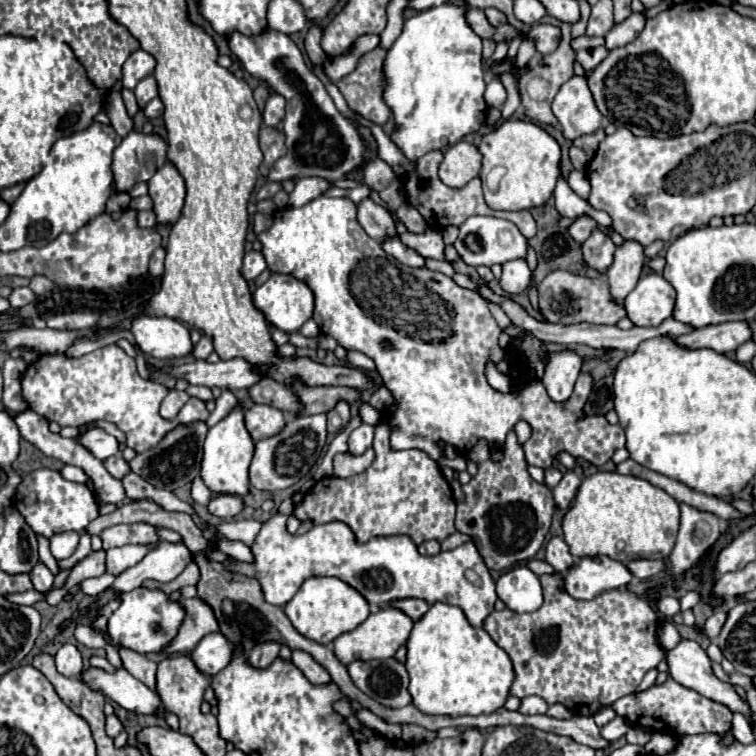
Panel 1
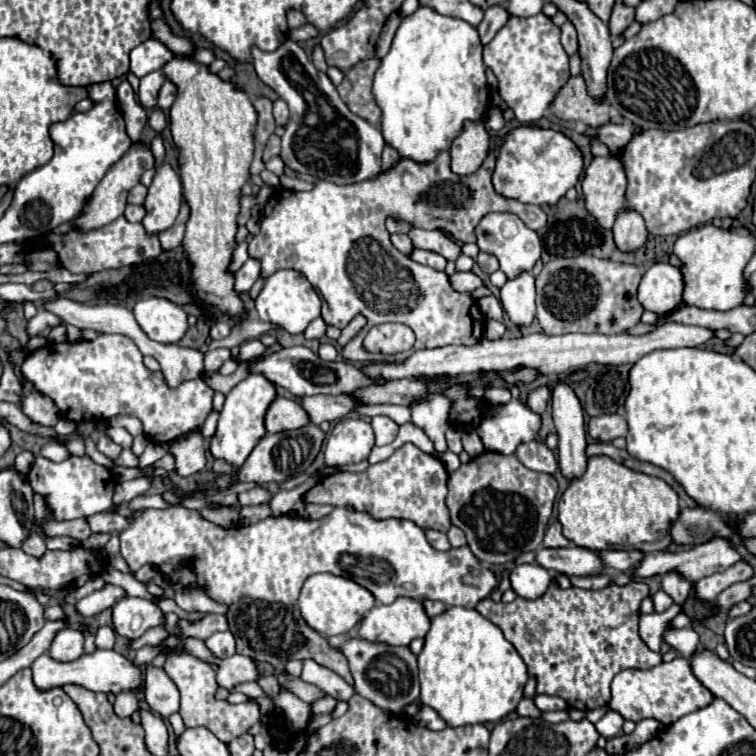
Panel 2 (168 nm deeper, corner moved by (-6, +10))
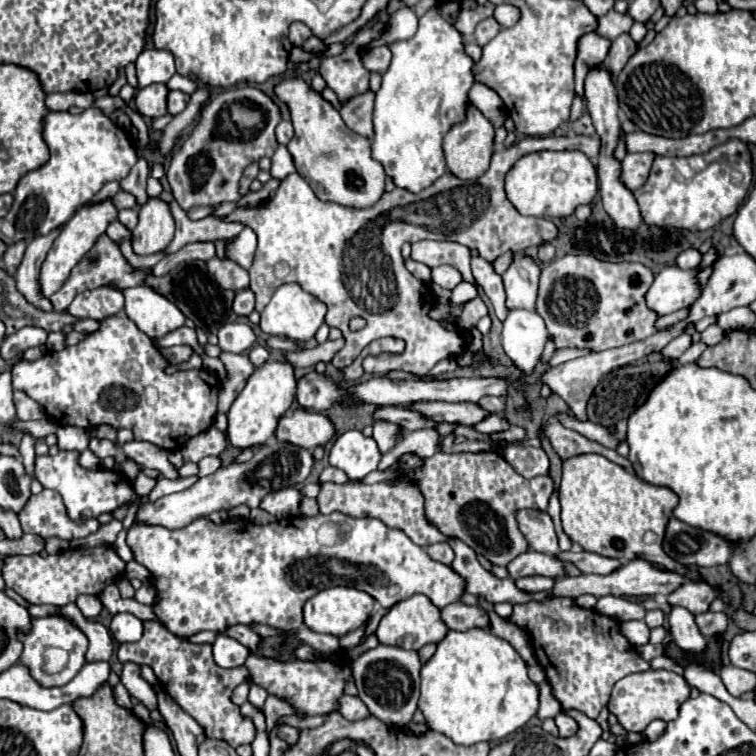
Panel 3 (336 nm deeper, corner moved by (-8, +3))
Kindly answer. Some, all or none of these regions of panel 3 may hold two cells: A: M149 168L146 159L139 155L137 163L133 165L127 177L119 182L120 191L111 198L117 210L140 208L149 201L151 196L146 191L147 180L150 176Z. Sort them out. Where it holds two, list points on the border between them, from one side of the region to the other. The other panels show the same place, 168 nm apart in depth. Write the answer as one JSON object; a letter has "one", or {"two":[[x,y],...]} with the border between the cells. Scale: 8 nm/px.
{"A":{"two":[[120,190],[129,192],[134,197],[138,207]]}}

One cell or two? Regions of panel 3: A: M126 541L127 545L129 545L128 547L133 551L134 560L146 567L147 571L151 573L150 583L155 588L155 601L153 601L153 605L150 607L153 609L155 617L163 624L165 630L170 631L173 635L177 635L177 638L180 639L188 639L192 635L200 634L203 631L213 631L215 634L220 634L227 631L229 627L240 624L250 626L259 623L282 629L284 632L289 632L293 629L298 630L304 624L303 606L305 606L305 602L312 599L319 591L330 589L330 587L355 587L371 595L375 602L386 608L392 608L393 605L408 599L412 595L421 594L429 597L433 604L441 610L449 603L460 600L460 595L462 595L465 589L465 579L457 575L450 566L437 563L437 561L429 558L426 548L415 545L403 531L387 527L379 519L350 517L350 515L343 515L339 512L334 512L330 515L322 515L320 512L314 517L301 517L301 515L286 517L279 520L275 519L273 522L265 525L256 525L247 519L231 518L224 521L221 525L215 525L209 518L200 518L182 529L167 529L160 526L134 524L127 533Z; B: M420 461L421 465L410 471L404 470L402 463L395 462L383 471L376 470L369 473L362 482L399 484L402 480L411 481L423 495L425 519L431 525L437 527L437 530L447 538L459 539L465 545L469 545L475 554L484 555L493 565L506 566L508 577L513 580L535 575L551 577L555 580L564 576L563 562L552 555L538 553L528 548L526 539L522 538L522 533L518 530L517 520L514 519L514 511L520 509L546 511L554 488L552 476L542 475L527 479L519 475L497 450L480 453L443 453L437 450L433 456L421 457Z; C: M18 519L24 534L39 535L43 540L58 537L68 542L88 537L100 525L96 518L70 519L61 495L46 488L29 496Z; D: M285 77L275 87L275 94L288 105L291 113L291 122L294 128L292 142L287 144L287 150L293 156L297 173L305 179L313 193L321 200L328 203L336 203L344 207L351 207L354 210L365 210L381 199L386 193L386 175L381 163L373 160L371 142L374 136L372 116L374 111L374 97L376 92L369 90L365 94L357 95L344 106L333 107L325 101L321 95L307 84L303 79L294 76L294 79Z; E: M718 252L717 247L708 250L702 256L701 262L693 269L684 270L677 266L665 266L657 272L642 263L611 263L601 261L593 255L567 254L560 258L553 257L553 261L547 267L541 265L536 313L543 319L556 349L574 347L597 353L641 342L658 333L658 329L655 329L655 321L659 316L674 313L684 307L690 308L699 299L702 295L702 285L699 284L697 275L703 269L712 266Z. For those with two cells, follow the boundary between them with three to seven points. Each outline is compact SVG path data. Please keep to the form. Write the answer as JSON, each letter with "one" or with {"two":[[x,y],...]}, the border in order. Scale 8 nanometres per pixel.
{"A":"one","B":{"two":[[529,549],[521,552],[506,566]]},"C":"one","D":{"two":[[338,108],[340,118],[344,123],[351,130],[362,134],[369,140]]},"E":{"two":[[656,272],[653,275],[651,284],[647,288],[645,301],[651,309],[660,315]]}}

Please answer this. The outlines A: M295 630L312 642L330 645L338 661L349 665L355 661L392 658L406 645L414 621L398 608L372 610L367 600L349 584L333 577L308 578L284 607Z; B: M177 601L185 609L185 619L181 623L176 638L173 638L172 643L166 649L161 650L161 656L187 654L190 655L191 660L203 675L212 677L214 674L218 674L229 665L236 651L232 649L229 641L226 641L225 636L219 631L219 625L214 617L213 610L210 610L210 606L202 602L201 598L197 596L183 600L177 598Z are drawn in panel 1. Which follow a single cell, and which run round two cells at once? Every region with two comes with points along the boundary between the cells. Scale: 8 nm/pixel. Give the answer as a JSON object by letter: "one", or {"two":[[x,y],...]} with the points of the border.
{"A":{"two":[[373,610],[353,629],[341,633],[331,645]]},"B":{"two":[[218,631],[205,635],[194,646],[190,654]]}}

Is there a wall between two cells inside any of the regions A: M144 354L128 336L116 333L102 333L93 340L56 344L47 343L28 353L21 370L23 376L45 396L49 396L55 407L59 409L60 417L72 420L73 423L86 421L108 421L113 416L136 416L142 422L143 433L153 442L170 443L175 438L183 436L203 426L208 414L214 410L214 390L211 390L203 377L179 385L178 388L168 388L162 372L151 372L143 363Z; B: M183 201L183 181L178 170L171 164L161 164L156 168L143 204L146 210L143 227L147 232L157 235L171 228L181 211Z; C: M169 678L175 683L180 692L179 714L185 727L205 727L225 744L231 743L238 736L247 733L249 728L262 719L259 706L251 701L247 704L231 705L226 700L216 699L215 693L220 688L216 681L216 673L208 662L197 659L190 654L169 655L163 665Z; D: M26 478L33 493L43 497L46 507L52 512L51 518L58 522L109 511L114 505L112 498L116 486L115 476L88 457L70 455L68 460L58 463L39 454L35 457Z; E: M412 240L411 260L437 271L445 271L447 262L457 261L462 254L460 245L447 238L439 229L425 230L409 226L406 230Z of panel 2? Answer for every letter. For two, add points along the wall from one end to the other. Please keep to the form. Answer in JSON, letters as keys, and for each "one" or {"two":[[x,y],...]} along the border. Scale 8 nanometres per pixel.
{"A":"one","B":"one","C":"one","D":"one","E":{"two":[[413,247],[416,246],[434,251],[448,260]]}}

